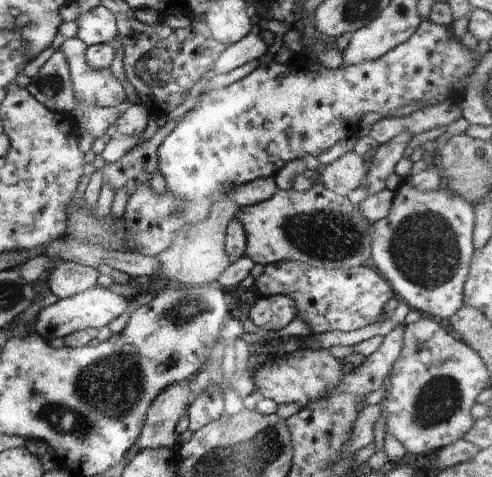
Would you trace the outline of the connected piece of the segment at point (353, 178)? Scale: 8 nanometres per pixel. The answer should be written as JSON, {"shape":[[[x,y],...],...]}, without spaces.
{"shape":[[[355,151],[340,156],[330,165],[319,169],[323,186],[335,194],[347,197],[352,190],[360,187],[366,176],[368,158],[361,157]]]}

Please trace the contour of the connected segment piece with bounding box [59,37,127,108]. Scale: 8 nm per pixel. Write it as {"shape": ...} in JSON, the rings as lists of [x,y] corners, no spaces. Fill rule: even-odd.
{"shape":[[[77,38],[64,40],[59,50],[65,55],[77,104],[94,104],[94,106],[115,108],[127,100],[123,84],[117,80],[110,69],[94,70],[88,66],[85,54],[88,46]]]}

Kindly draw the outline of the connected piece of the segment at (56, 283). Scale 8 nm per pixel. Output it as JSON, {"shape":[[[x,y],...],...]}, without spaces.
{"shape":[[[64,261],[52,270],[47,286],[58,299],[66,299],[96,287],[100,275],[99,271],[91,266]]]}

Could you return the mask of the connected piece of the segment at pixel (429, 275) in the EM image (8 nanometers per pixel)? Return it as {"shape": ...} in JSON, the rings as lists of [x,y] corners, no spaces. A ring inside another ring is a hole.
{"shape":[[[408,181],[400,183],[385,218],[374,223],[371,254],[378,273],[410,308],[451,318],[463,306],[462,288],[474,253],[474,208],[470,200],[456,194],[447,183],[434,192],[416,190]]]}

